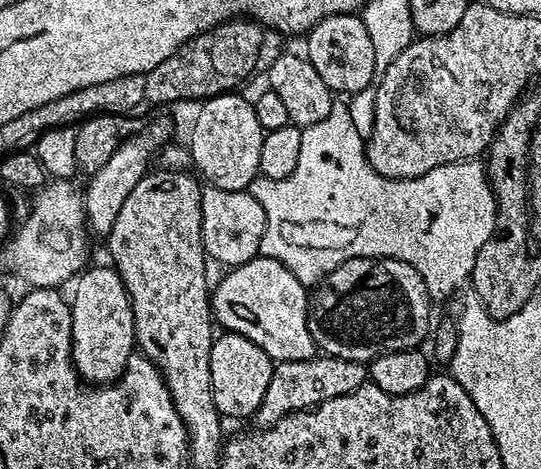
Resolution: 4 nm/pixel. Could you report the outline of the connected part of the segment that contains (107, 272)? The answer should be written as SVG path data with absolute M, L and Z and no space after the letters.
M89 265L75 279L76 291L70 297L72 308L72 362L76 366L76 373L88 384L107 384L115 382L124 374L130 356L137 349L136 329L134 328L134 312L128 290L122 284L120 273L111 265Z

